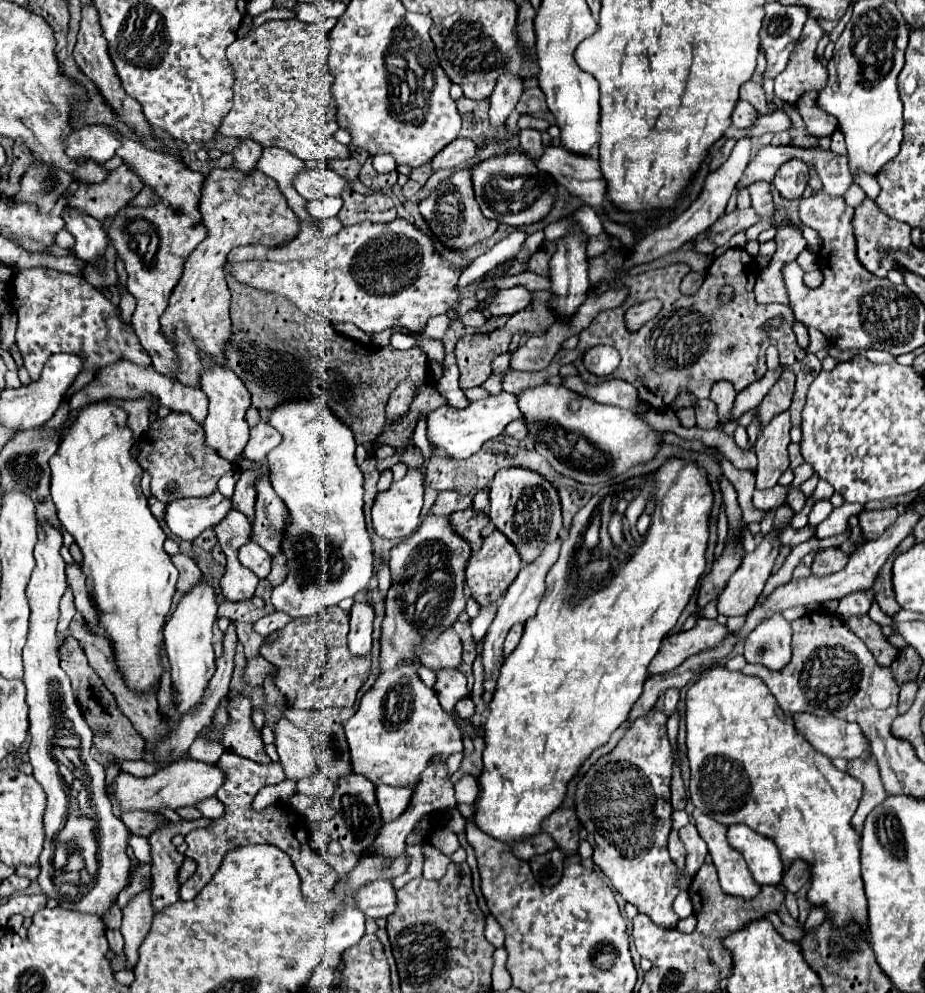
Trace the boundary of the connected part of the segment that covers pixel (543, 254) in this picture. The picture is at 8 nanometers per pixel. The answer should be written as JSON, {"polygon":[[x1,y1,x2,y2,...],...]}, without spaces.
{"polygon":[[555,241,549,245,549,247,545,247,545,249,539,249,531,259,529,259,529,263,527,263,527,269,529,271,533,271,533,273,537,273,537,275,549,275,549,259,551,259,551,255,555,253]]}

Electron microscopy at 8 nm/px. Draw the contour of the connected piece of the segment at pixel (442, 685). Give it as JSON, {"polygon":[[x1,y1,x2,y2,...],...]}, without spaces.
{"polygon":[[443,669,437,673,437,683,435,683,435,693,439,697,441,707,451,713,451,707,455,707,457,701,463,697,469,697,471,691,467,689,467,679,461,671,455,669]]}

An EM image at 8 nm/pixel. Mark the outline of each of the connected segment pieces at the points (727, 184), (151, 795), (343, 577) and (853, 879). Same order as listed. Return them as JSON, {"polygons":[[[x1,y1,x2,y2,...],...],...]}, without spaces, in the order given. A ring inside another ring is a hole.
{"polygons":[[[745,135,745,137,737,139,737,143,735,143,731,155,727,157,727,161,725,161,719,169,715,169,715,171,711,171,711,173,707,175,705,185,703,185,699,197,689,205,689,209,683,211,669,227,651,231,651,233,647,233,643,239,639,239,637,245,635,245,635,249,633,249,631,259,625,263,625,267,633,267,633,265,641,265,641,263,651,263,651,261,655,261,655,259,659,259,659,257,663,257,663,255,667,255,669,251,677,249,677,247,683,245,685,241,689,241,689,239,693,239,695,235,707,231,707,229,723,215,725,205,727,205,731,193,735,191,735,185,737,185,739,179,743,177,743,171,745,171,749,159,751,159,751,139,753,139,751,135]],[[177,761,169,767,157,771,151,777,135,777,127,771,119,771,119,775,113,779,113,783,107,789,107,797,111,801,119,803,121,811,127,809,139,809,139,811,161,811,165,807,177,811,181,807,197,805,203,799,209,799,215,795,215,791,223,785,223,773,217,765,203,763,203,761]],[[311,399,279,405,271,413,269,425,283,435,281,445,267,457,269,479,287,507,287,525,281,541,281,553,287,557,287,577,273,589,271,603,277,611,289,613,293,619,313,617,325,607,355,597,367,589,373,577,373,545,363,515,363,473,355,463,355,439,351,429,343,425,323,401],[331,569,339,569,339,573,335,575]],[[723,663,707,665,697,681,685,693,685,725,687,725,687,759,691,769,689,799,695,809,707,813,721,825,743,823,755,833,773,839,781,853,781,861,791,865,801,859,809,865,811,879,807,901,825,909,827,921,833,929,845,929,849,923,859,927,859,937,869,939,867,895,861,879,859,847,861,835,851,827,851,817,859,805,861,785,855,777,839,771,831,759,811,749,809,741,795,731,795,721,783,713,767,691,767,685,757,677,729,671]]]}

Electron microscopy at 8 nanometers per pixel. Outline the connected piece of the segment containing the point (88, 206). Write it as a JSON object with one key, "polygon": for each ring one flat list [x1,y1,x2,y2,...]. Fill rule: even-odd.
{"polygon":[[121,165,107,177,107,181,99,185,81,185,67,203,103,221,125,207,141,191,141,187,141,177,133,173,129,165]]}

